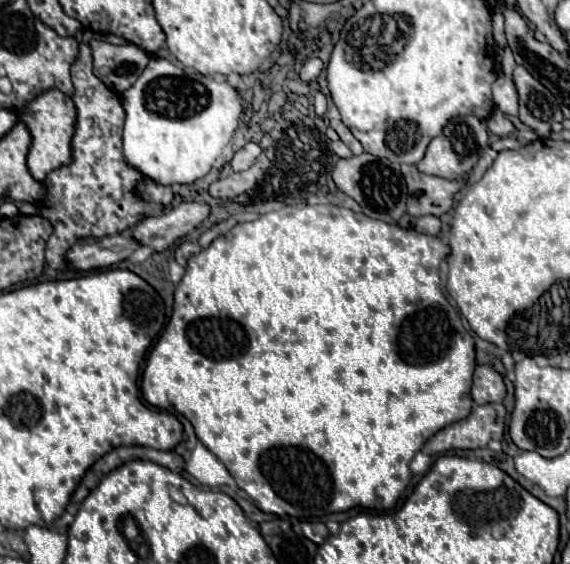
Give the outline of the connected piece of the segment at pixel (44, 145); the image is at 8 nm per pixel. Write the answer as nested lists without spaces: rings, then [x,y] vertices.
[[[46,89],[24,107],[24,113],[20,113],[20,121],[28,127],[32,137],[30,151],[28,151],[28,169],[36,181],[44,181],[44,177],[50,171],[68,163],[70,159],[70,139],[72,139],[74,121],[76,121],[74,101],[72,97],[64,95],[58,89]]]

